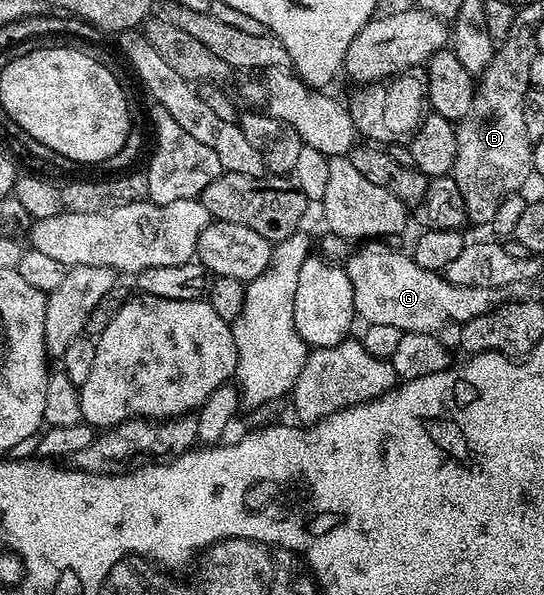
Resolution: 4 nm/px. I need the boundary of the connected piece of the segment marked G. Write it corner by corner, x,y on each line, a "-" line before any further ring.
366,243
363,249
358,249
354,254
351,255
350,258
347,259
346,263
344,262
344,270
348,279
351,281
352,285
352,295
354,296
354,311
355,314
359,318
365,320
365,324
369,325
377,325
382,326
384,328
388,328
390,330
399,330
402,333
437,333
439,329
444,327
446,324
450,322
457,323
465,323
467,321
471,321
472,319
476,319
480,315
484,315
485,313
490,312
491,309
497,309
498,306
502,305
504,302
511,299
522,299
527,296
526,289
528,289
527,282
525,281
517,281
516,283
512,283
511,285
506,285
503,289
489,289
488,287
460,287
459,285
454,285
450,281
446,280
445,276
442,273
433,273
432,271
428,271
420,267
418,264
414,262
413,256
407,255
406,257
402,253
397,253
394,249
389,249
389,244
386,243

